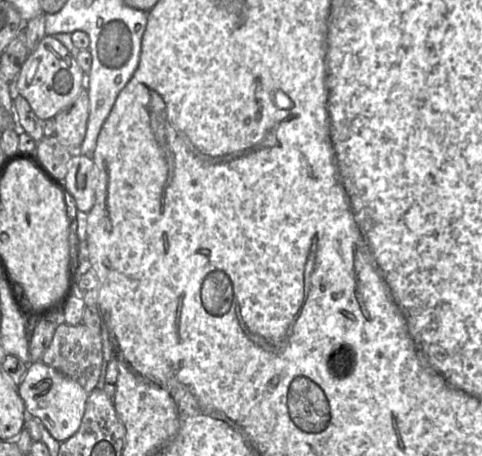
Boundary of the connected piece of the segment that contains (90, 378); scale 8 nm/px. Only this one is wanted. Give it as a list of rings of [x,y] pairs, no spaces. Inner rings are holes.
[[[60,321],[41,362],[77,381],[89,394],[98,384],[103,362],[101,331],[92,330],[83,323],[68,325]]]

